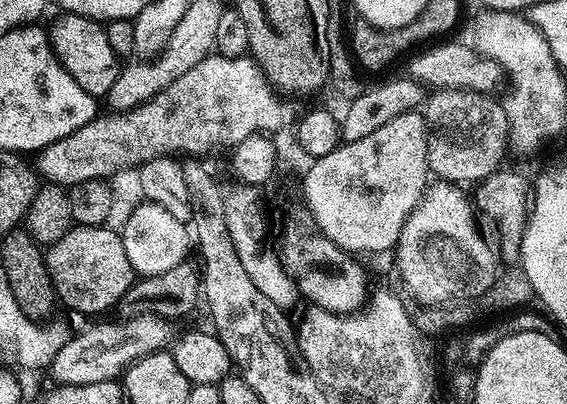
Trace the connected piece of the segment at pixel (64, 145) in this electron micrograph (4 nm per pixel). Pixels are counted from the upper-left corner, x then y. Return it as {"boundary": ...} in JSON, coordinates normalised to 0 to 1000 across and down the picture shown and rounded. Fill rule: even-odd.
{"boundary":[[[376,134],[356,144],[349,163],[328,173],[321,193],[282,228],[259,257],[235,267],[229,277],[213,282],[171,285],[152,312],[108,334],[88,361],[69,369],[69,428],[86,455],[125,460],[159,450],[160,446],[190,446],[210,426],[231,428],[247,418],[252,406],[287,386],[305,391],[367,391],[372,376],[386,366],[411,371],[434,342],[460,332],[494,327],[513,309],[519,297],[515,267],[501,250],[503,240],[490,225],[487,210],[474,198],[471,178],[444,146],[443,136],[390,139]]]}

